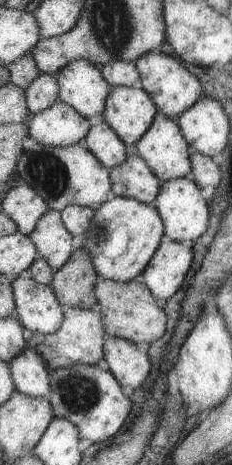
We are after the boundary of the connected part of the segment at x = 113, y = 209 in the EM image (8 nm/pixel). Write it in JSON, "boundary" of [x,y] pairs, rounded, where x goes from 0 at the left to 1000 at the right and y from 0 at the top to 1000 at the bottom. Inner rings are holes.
{"boundary":[[[517,422],[483,424],[448,443],[409,449],[409,456],[353,533],[397,553],[427,596],[509,609],[591,602],[634,581],[716,510],[690,458],[651,439]]]}

